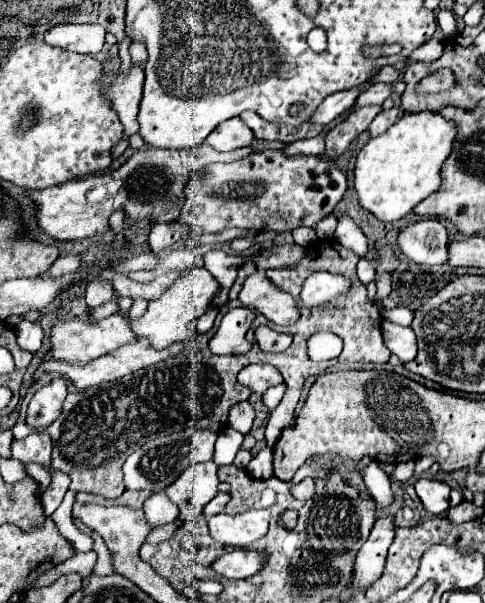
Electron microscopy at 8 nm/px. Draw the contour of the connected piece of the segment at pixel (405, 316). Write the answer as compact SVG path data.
M395 307L395 309L385 309L381 319L389 319L393 323L399 323L399 325L411 325L413 321L413 311L407 309L407 307Z

